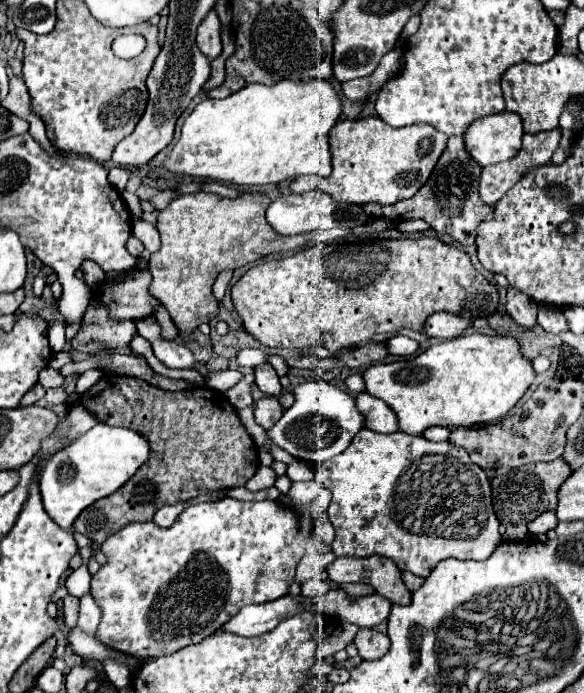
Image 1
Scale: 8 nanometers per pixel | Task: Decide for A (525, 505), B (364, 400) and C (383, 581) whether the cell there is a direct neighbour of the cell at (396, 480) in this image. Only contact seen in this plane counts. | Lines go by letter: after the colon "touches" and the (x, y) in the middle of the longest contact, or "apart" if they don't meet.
A: touches (492, 502)
B: touches (380, 432)
C: touches (374, 555)

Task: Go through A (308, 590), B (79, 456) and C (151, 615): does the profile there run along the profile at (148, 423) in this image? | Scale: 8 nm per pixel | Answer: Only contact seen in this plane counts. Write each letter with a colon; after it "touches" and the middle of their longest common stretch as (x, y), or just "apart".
A: apart
B: touches (130, 477)
C: touches (123, 527)

